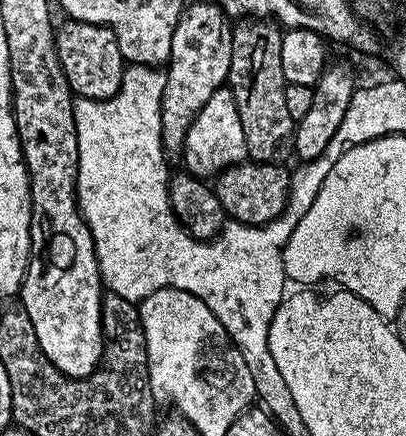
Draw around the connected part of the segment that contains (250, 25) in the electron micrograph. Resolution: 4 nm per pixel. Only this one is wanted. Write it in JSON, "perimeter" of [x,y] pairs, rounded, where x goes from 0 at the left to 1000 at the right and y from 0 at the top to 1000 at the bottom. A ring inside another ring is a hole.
{"perimeter":[[[594,46],[574,60],[559,197],[574,211],[589,284],[599,284],[606,356],[626,372],[692,376],[704,369],[702,360],[722,353],[727,273],[707,257],[695,76],[695,62],[663,46]]]}

